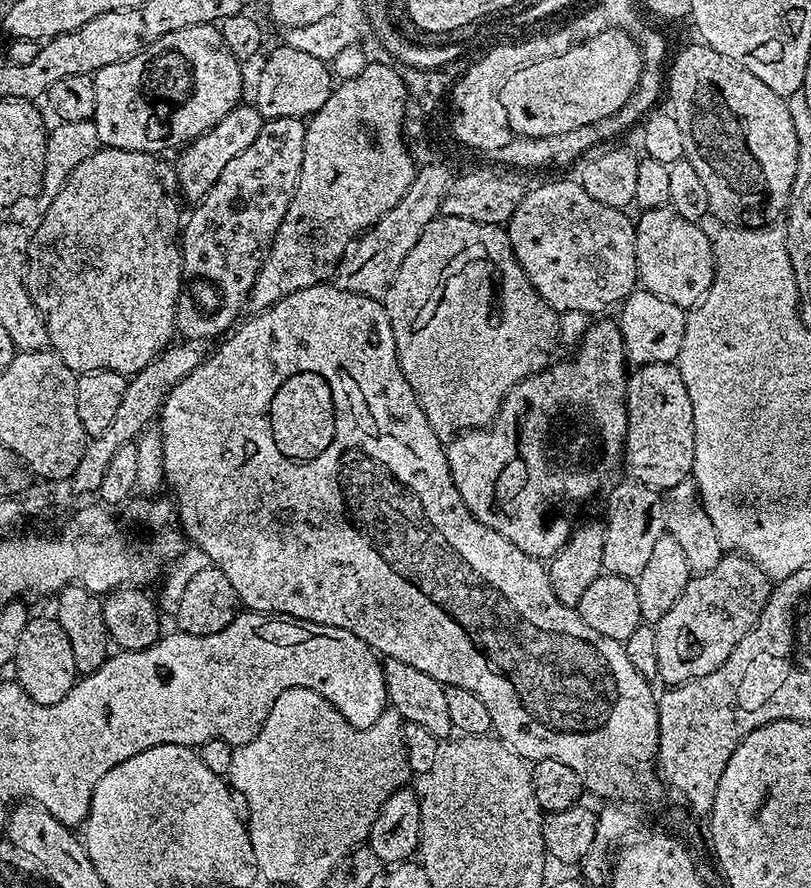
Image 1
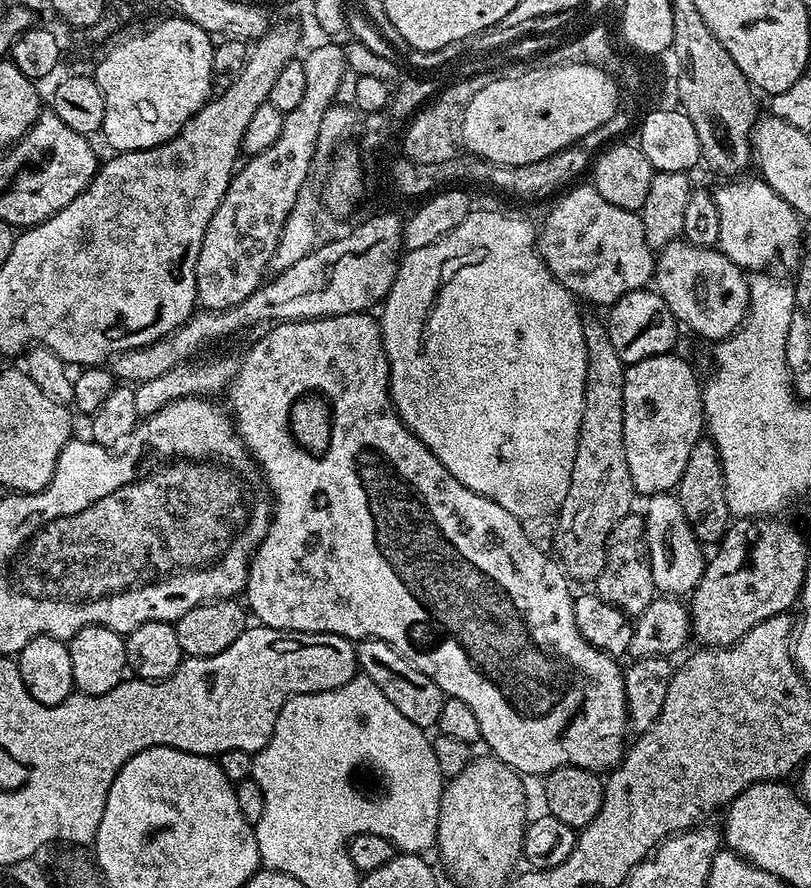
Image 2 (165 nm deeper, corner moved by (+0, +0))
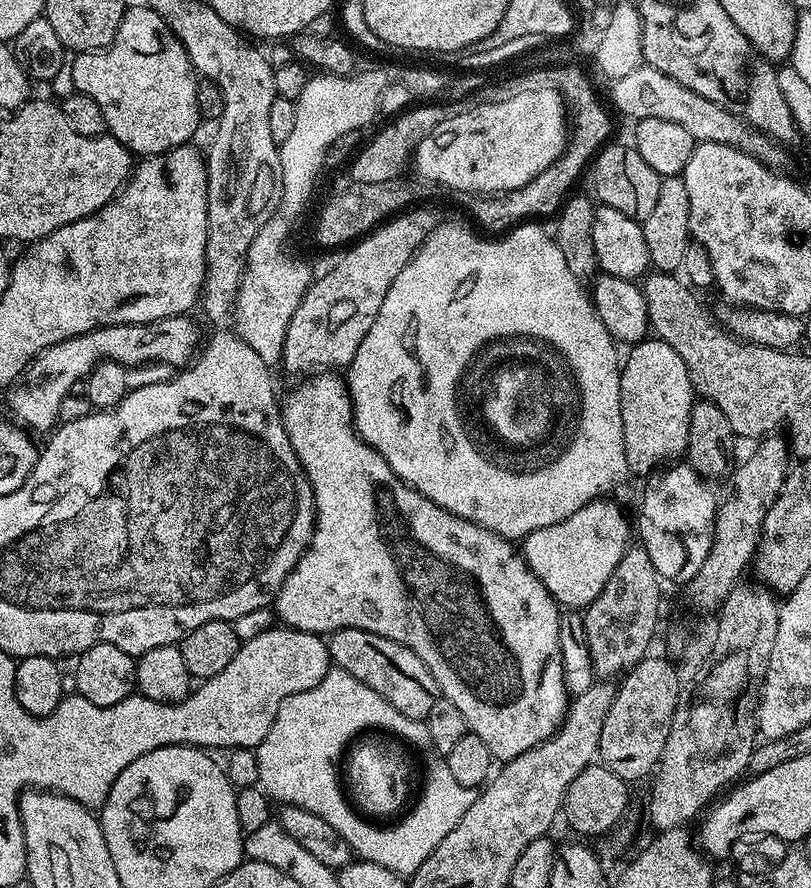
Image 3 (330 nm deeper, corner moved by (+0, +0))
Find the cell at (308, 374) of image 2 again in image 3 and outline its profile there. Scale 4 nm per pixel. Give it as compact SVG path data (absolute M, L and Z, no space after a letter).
M335 371L317 372L311 378L301 379L299 383L301 384L285 400L283 397L280 419L283 420L284 429L290 438L290 446L294 446L312 491L316 493L316 528L312 531L308 551L302 554L294 570L290 570L274 601L274 609L276 608L277 614L280 615L279 623L297 628L300 632L317 634L331 634L343 628L357 628L406 646L411 652L418 654L418 658L422 658L426 670L434 674L434 682L440 688L440 696L458 706L458 714L466 718L468 731L482 738L482 742L486 742L490 754L497 761L507 762L518 758L518 754L526 754L526 750L538 746L543 740L548 740L560 729L560 723L564 721L564 714L570 703L568 689L564 687L564 667L558 642L562 609L556 603L556 599L528 569L527 562L513 541L494 534L466 518L450 514L445 508L440 508L434 502L430 502L430 498L411 488L405 480L400 480L398 474L394 474L386 458L382 458L378 450L374 450L356 433L352 422L352 396L348 392L343 375Z

